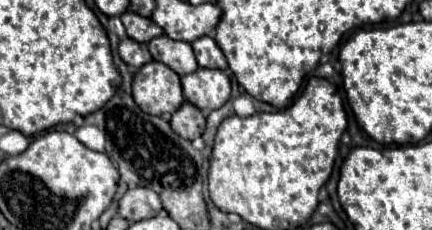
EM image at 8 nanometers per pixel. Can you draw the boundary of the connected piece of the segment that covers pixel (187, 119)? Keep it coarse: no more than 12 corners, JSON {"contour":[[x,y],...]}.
{"contour":[[189,102],[169,120],[175,134],[195,140],[205,130],[205,116]]}

